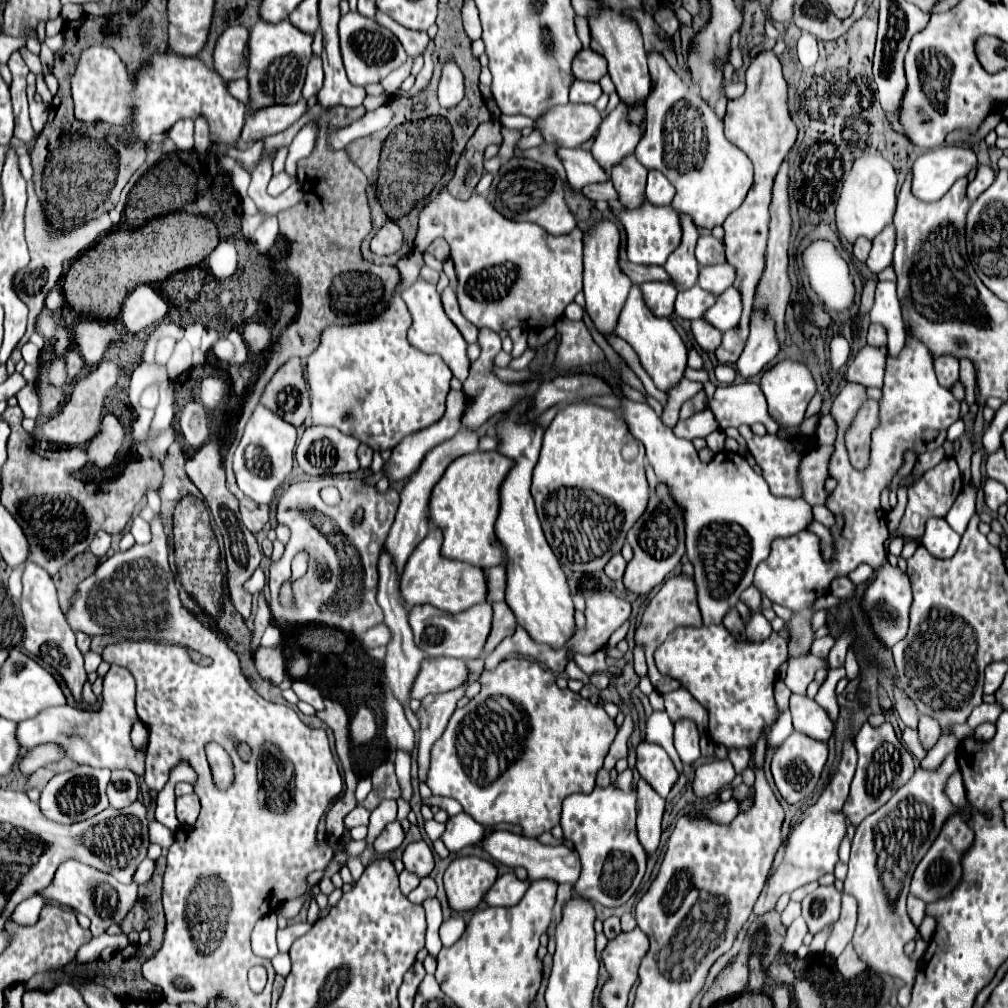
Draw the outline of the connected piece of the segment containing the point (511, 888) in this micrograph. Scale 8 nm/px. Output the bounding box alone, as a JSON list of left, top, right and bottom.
[484,872,530,906]

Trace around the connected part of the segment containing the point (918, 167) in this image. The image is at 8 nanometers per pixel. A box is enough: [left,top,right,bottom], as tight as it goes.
[912,146,977,202]

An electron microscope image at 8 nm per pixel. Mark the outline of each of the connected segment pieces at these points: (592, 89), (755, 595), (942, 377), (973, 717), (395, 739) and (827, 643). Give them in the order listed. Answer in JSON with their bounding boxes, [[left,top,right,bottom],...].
[[570,80,602,104],[740,586,762,612],[934,358,960,390],[968,702,1004,730],[384,690,414,754],[812,636,834,656]]

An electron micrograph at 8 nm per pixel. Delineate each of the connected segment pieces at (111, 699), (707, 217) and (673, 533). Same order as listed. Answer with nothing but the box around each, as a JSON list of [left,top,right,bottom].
[[18,666,146,778],[636,52,754,228],[624,484,684,596]]

